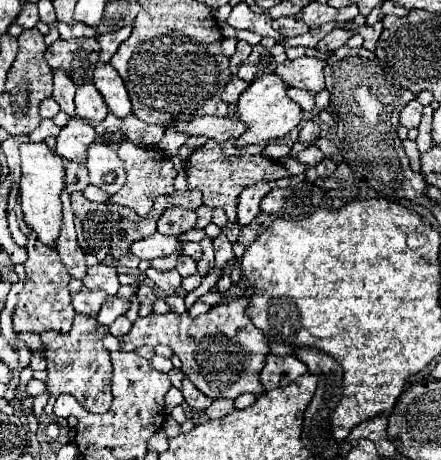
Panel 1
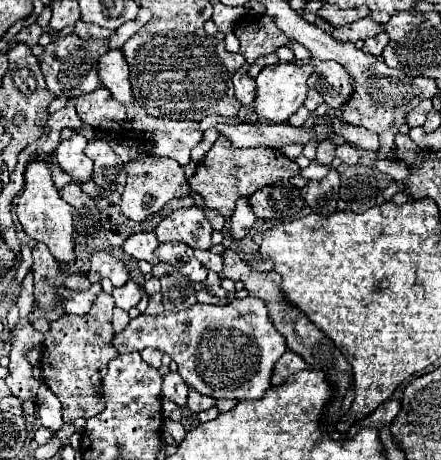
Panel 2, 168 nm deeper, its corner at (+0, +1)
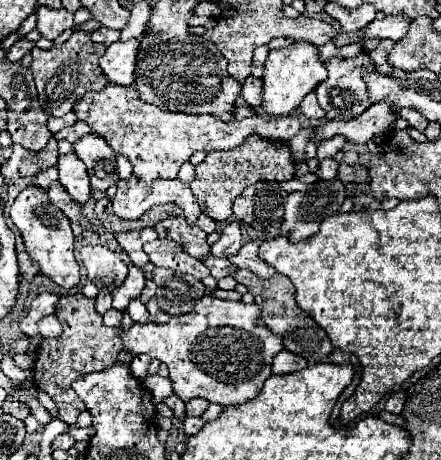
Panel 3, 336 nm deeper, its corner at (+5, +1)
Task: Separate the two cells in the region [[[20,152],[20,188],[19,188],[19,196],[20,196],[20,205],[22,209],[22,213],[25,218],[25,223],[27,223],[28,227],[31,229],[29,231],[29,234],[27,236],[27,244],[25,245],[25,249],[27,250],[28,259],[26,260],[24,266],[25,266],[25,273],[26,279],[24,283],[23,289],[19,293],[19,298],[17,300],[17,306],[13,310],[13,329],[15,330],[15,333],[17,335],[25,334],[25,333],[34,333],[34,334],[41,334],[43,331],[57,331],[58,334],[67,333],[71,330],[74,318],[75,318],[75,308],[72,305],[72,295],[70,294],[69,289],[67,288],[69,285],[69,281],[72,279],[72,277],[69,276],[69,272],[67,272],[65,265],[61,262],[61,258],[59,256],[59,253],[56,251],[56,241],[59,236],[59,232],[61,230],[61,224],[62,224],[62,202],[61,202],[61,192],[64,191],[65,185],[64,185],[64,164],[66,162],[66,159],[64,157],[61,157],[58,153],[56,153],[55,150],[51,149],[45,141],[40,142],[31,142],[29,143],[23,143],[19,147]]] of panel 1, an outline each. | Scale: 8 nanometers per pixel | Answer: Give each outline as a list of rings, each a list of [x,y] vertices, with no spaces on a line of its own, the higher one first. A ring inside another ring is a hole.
[[[45,141],[23,143],[20,152],[20,205],[28,227],[37,233],[45,245],[56,247],[62,224],[61,192],[64,191],[64,164],[66,159],[51,149]]]
[[[33,230],[26,236],[27,244],[24,248],[27,250],[28,259],[24,266],[27,277],[25,286],[18,295],[17,306],[13,310],[13,329],[17,335],[41,334],[43,331],[57,331],[58,334],[65,335],[71,330],[76,314],[72,295],[67,288],[72,277],[61,262],[56,247],[43,244]]]

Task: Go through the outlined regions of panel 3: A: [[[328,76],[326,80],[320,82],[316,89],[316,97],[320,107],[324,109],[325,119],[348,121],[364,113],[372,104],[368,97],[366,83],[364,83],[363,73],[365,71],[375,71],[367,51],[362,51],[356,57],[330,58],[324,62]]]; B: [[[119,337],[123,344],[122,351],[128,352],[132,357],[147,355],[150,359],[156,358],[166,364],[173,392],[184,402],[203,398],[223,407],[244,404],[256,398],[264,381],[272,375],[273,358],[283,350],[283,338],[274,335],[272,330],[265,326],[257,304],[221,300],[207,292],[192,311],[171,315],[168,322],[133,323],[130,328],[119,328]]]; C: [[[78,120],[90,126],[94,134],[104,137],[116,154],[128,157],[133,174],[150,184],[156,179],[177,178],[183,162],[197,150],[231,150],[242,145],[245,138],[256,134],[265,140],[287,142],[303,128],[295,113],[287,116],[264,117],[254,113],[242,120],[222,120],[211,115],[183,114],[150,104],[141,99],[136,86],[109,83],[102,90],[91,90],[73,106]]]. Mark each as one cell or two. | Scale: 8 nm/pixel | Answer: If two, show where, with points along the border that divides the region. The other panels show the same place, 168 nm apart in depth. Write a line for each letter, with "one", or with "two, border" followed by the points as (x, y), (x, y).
A: one
B: one
C: one

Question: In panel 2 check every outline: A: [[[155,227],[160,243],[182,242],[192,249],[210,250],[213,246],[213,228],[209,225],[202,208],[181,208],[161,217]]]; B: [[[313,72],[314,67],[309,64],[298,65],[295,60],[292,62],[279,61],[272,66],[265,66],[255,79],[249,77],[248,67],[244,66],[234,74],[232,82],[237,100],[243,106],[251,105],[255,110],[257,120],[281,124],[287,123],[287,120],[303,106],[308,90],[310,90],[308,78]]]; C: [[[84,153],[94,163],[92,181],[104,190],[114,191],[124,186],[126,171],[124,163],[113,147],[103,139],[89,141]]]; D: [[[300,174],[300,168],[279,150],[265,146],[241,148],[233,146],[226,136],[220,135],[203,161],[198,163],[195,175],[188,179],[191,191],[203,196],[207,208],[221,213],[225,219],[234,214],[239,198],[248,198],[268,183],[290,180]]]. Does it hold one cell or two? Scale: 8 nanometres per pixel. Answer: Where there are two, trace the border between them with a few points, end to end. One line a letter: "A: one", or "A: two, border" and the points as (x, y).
A: one
B: two, border (254, 79), (255, 96), (251, 105)
C: one
D: one

